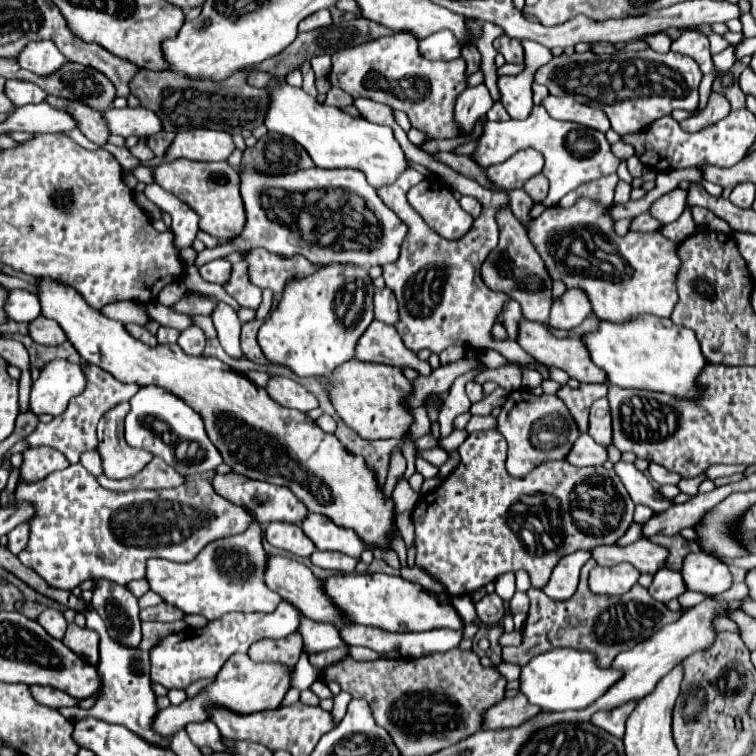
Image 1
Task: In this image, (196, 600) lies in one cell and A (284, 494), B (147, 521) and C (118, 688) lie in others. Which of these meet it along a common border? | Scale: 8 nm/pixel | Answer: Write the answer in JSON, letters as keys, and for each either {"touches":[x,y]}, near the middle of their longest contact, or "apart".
{"A":{"touches":[259,522]},"B":{"touches":[197,554]},"C":"apart"}

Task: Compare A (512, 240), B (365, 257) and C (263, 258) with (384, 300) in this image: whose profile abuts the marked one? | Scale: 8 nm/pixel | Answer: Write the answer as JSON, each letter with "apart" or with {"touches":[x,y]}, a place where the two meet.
{"A":"apart","B":"apart","C":"apart"}

